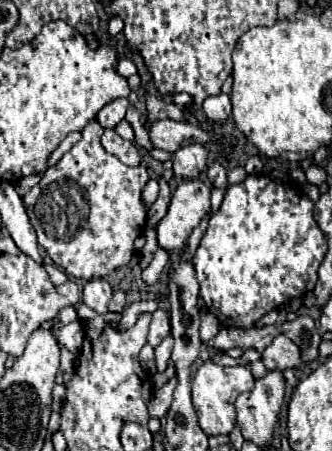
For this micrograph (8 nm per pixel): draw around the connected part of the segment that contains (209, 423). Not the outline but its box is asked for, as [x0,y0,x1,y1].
[193,359,255,435]

